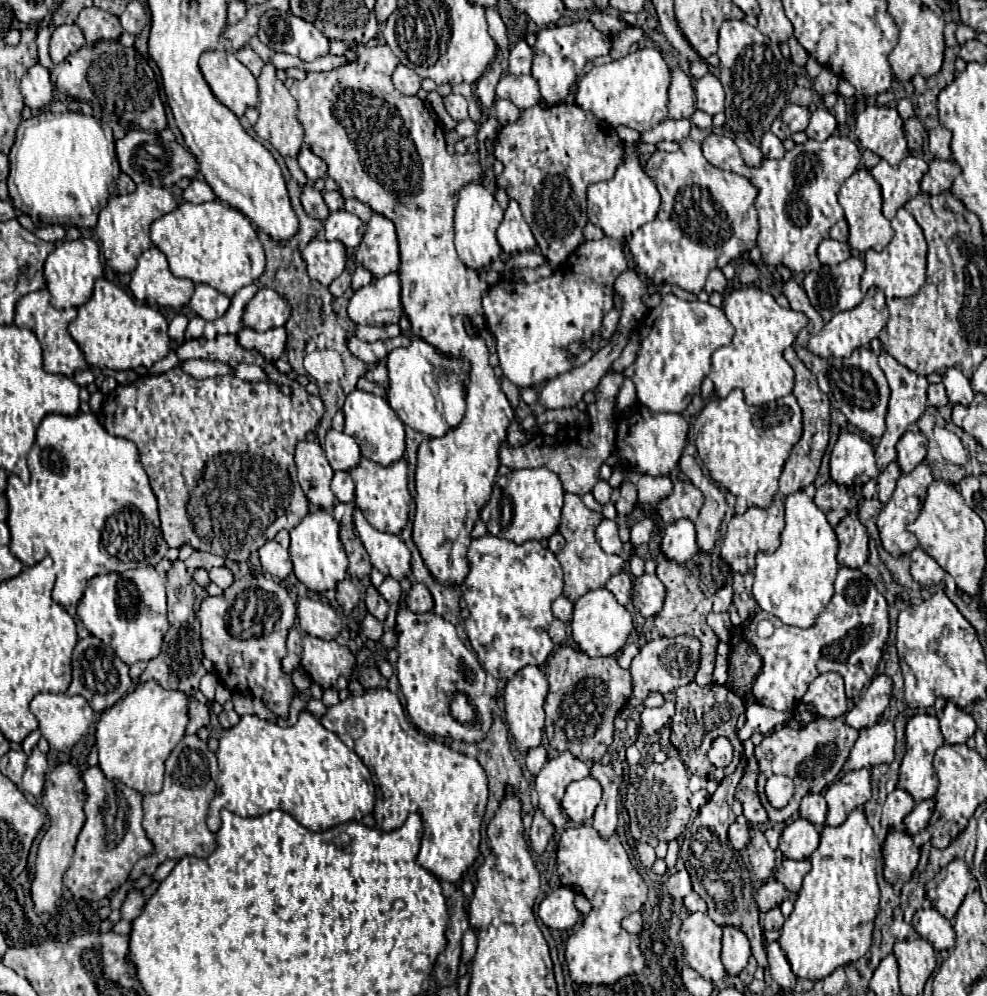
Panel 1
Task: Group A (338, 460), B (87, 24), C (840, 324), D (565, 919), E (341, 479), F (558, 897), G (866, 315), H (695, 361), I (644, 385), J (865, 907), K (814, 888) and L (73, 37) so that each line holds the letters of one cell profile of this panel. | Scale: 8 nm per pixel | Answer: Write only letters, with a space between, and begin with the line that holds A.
A
B
C G
D F
E
H I
J K
L

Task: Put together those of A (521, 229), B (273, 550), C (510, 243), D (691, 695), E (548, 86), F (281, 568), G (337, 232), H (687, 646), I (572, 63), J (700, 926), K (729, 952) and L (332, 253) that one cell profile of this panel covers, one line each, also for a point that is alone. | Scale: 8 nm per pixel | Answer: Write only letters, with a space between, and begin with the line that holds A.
A C
B F
D
E I
G
H
J
K
L

